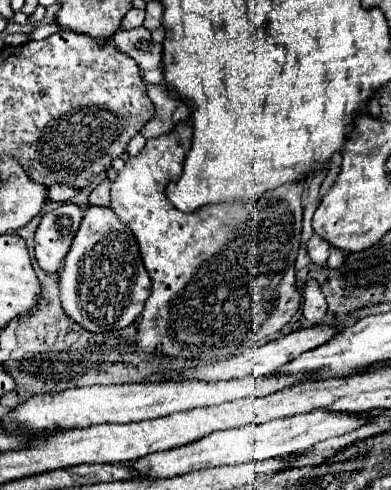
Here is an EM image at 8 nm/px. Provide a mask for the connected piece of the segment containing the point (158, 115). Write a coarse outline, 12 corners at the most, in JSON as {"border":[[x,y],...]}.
{"border":[[147,85],[155,115],[139,131],[167,135],[189,119],[189,107],[163,85]]}

